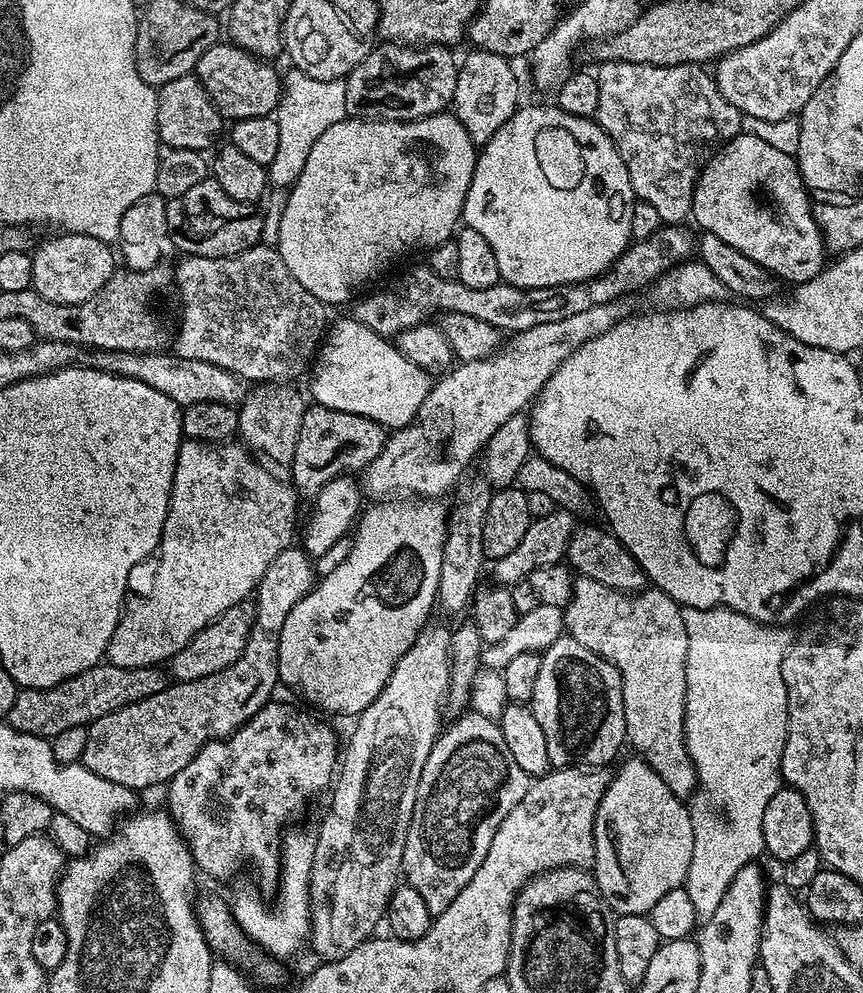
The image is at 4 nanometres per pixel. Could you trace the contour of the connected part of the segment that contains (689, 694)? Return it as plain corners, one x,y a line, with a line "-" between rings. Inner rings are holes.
686,608
682,611
682,622
686,622
686,642
688,653
686,654
686,718
684,719
684,733
686,734
686,746
690,758
696,767
696,778
699,791
704,791
704,796
695,797
697,808
692,818
694,826
694,858
690,858
690,870
684,879
684,888
690,894
690,902
694,902
697,921
709,920
718,910
726,890
730,890
730,882
734,882
734,874
742,870
742,866
753,863
756,856
763,857
764,835
762,834
762,814
766,814
766,806
770,798
782,787
780,767
782,766
782,750
786,746
786,734
788,733
788,695
786,694
786,682
782,682
782,658
792,645
794,636
787,627
774,624
760,624
757,620
751,620
746,614
735,612
733,608

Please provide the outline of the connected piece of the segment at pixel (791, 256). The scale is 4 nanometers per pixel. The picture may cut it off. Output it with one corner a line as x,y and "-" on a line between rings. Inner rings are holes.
735,136
712,153
692,195
691,219
697,220
703,231
718,234
726,246
734,246
734,250
746,254
746,258
754,258
754,262
772,273
777,281
789,280
792,286
805,284
826,267
824,233
812,216
810,188
804,183
795,155
783,153
758,137

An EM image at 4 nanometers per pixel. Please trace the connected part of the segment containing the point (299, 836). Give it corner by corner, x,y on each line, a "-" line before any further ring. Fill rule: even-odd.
296,828
285,831
282,836
282,851
280,854
280,897
272,909
267,908
262,901
250,893
244,892
235,901
231,901
232,917
236,924
252,941
257,949
263,950
273,958
292,956
300,947
305,947
312,930
312,915
310,914
310,870
314,858
316,837
311,831
303,832

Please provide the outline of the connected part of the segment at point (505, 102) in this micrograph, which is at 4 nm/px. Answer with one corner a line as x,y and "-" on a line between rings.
476,48
465,60
459,61
458,82
454,86
451,107
454,115
466,126
466,134
477,146
482,146
516,113
520,100
520,80
512,69
513,61
505,56

